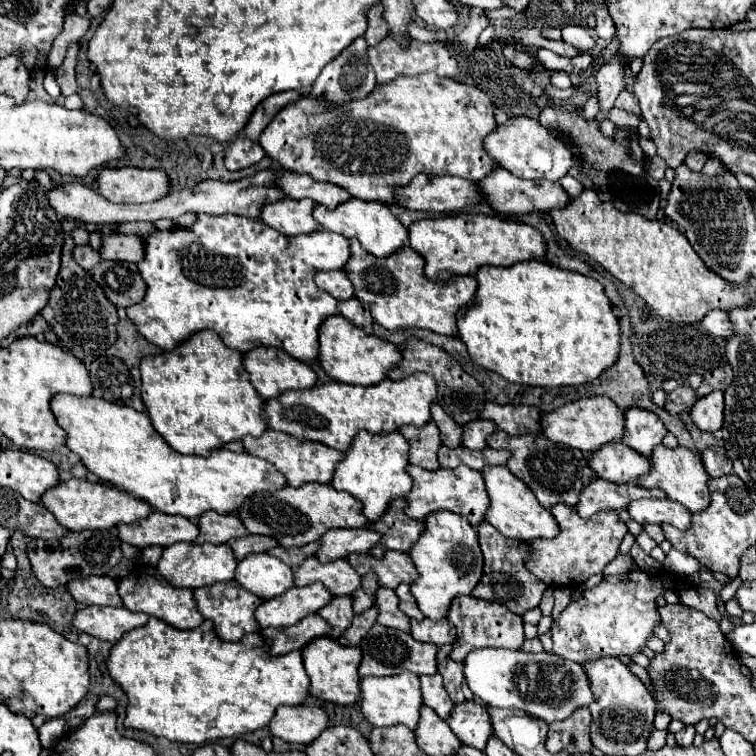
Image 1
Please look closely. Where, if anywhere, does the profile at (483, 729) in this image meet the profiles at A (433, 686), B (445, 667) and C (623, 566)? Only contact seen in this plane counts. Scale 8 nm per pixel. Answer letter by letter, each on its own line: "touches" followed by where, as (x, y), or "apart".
A: touches (451, 712)
B: touches (464, 702)
C: apart

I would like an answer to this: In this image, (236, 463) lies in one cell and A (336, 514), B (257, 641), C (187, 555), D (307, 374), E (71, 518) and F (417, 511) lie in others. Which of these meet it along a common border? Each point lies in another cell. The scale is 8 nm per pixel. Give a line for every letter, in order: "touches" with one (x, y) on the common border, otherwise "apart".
A: touches (259, 492)
B: apart
C: apart
D: apart
E: touches (129, 492)
F: apart

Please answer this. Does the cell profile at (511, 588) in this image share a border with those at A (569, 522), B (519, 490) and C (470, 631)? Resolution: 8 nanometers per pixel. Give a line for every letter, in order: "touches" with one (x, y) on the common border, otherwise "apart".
A: touches (530, 569)
B: touches (503, 534)
C: touches (499, 603)

